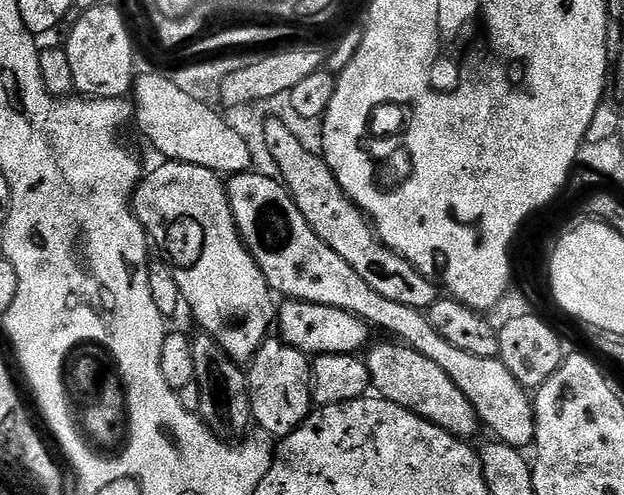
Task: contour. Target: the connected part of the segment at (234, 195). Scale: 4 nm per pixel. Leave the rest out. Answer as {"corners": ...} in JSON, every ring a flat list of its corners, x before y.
{"corners":[[249,170,233,175,227,181,226,187,236,228,250,250,254,262,258,262,273,293,280,295,281,292,281,297,289,300,305,300,346,310,359,320,366,321,373,329,381,328,382,331,389,332,392,335,389,337,405,344,407,348,418,350,422,358,430,358,430,362,435,362,441,370,446,370,446,378,450,378,450,382,454,382,454,386,458,386,458,390,466,394,481,425,485,429,488,427,492,431,491,435,501,444,509,444,512,448,524,450,527,449,527,444,529,447,533,443,536,435,533,397,529,389,523,388,518,378,514,378,514,374,506,370,499,358,478,358,474,354,466,354,466,350,457,350,455,346,450,346,450,342,446,342,446,338,442,338,442,334,438,334,438,330,434,330,434,326,430,326,427,315,421,309,401,306,399,302,393,302,391,298,385,298,375,290,370,290,370,286,366,286,366,282,362,282,362,278,358,278,358,274,354,274,354,270,350,270,350,266,346,266,346,262,342,262,342,258,338,258,338,254,334,254,334,250,330,250,330,246,326,246,326,242,322,242,322,238,318,238,314,230,310,230,310,222,302,218,302,210,294,206,291,194,279,179,271,180,268,176,259,176,256,170]]}

